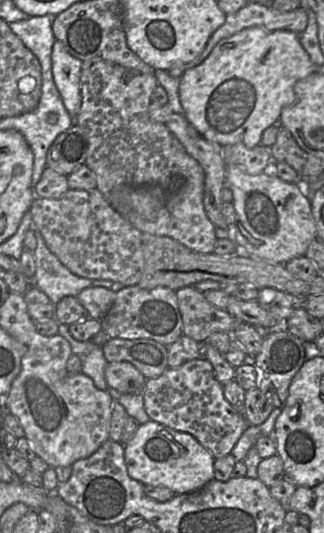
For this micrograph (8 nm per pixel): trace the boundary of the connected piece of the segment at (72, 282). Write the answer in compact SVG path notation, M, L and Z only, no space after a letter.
M33 221L30 229L34 230L37 241L36 249L33 251L36 267L34 286L45 293L52 303L57 304L66 296L77 297L88 287L104 287L115 293L124 288L124 285L119 282L93 280L74 275L48 249Z

